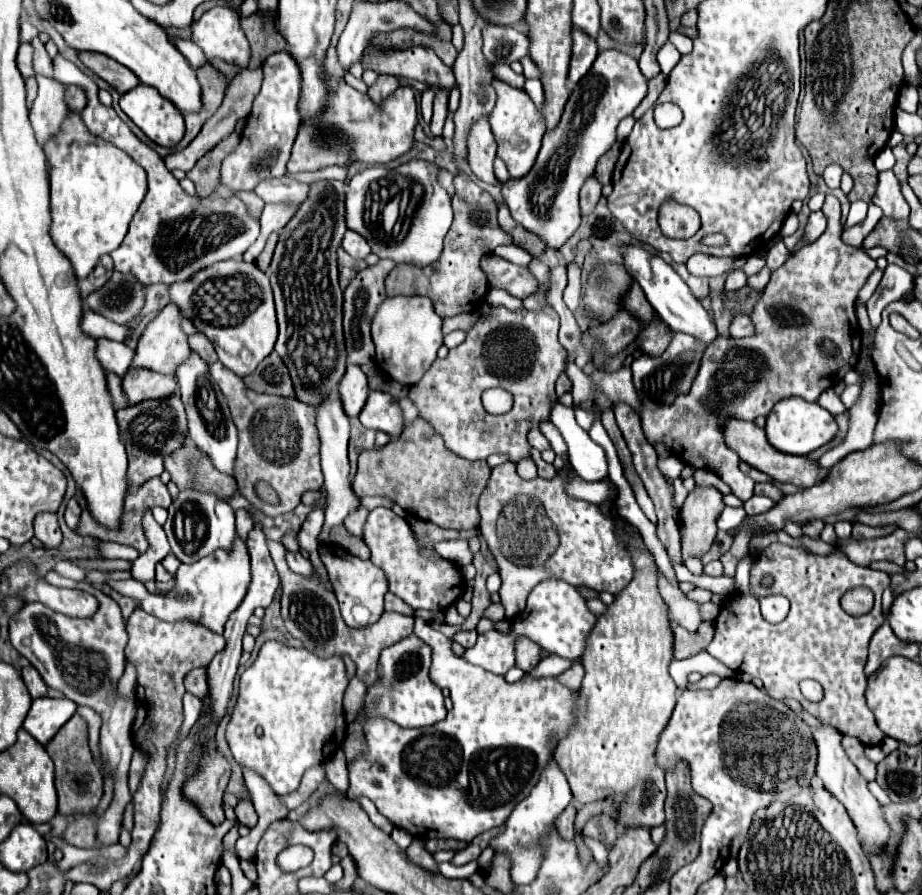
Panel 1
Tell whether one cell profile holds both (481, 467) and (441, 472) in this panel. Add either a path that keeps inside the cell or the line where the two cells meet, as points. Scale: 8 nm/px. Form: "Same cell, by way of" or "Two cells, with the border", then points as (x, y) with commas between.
Same cell, by way of (461, 468)

